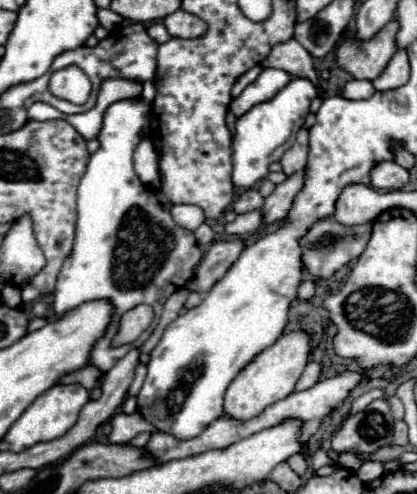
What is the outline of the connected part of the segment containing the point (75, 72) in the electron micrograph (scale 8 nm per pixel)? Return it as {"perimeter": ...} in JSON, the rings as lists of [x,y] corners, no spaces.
{"perimeter":[[[67,67],[51,75],[49,89],[55,97],[81,105],[89,97],[91,83],[89,83],[89,77],[79,67]]]}

